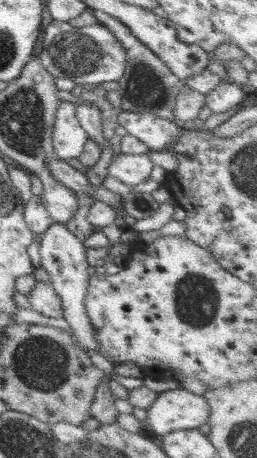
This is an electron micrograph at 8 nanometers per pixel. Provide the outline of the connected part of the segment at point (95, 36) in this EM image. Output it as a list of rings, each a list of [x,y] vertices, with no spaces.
[[[53,20],[47,25],[39,57],[44,69],[54,78],[66,77],[76,84],[93,87],[104,81],[120,80],[128,60],[124,45],[104,25],[96,23],[79,28],[70,22],[58,20]]]

